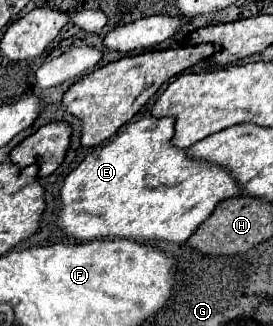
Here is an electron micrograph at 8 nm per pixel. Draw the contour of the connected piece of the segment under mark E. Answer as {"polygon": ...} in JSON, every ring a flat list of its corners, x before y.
{"polygon":[[140,118,88,154,62,182,56,226,78,242,128,238,184,244,220,200,238,196,240,190,220,166,186,158,170,144,172,134,174,120]]}

